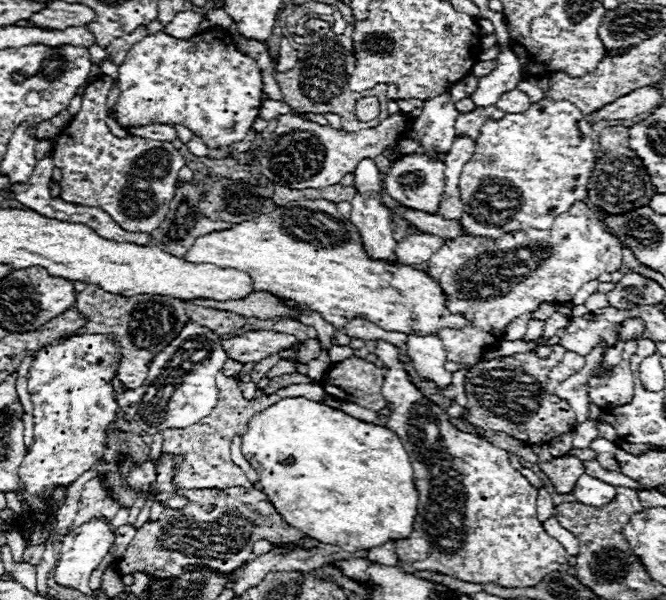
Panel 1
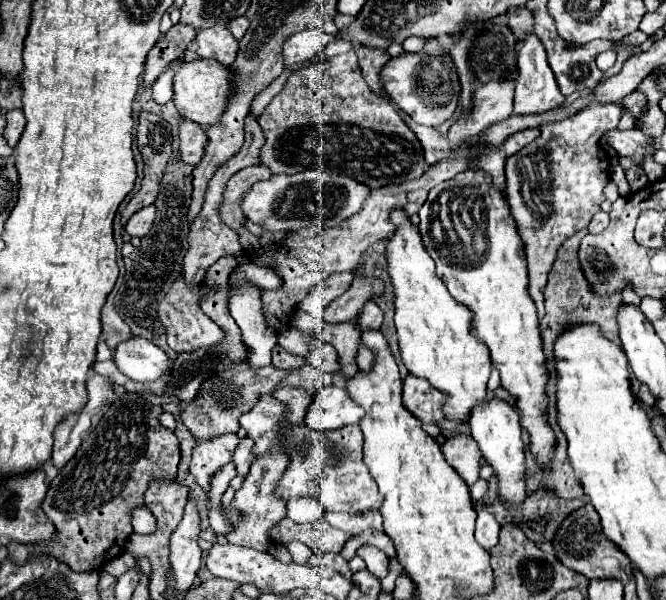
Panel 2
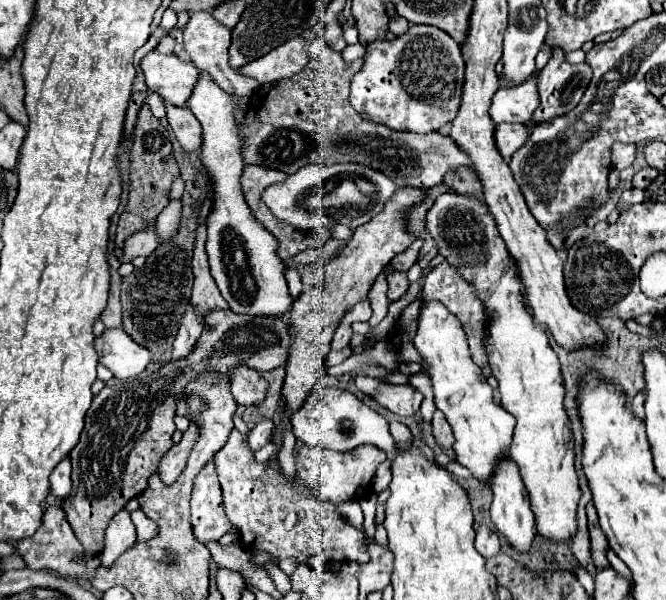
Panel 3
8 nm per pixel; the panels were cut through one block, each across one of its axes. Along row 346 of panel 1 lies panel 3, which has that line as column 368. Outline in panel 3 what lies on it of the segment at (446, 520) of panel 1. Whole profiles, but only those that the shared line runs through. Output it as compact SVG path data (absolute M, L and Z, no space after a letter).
M356 376L354 382L358 390L368 394L382 408L390 410L396 416L412 416L420 410L422 394L410 384L392 386L392 384L384 384L382 380L370 378L370 376Z

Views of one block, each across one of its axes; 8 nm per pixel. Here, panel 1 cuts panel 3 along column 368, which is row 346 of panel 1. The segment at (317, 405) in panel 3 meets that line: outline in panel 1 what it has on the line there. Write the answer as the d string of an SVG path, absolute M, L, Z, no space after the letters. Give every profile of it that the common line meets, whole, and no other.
M408 334L406 348L408 348L406 350L408 358L412 360L412 364L420 376L434 380L438 384L438 388L446 388L450 384L452 372L444 370L446 350L438 336Z

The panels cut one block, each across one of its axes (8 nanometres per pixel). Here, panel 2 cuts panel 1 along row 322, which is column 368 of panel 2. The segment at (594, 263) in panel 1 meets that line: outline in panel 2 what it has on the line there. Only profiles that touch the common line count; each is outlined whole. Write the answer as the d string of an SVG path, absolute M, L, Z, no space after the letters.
M304 424L292 426L284 432L284 446L290 456L290 466L276 488L282 500L312 496L322 502L326 512L366 512L380 508L382 496L364 464L364 436L358 426L346 426L334 432L318 432Z

